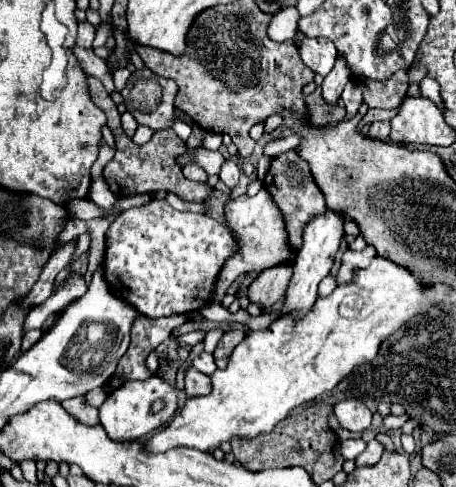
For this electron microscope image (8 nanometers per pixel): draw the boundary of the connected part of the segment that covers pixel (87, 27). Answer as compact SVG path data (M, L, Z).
M88 21L80 23L80 25L78 25L78 37L76 37L76 45L78 45L78 47L84 47L84 49L92 49L94 33L96 33L96 29L94 29L94 27L92 27Z

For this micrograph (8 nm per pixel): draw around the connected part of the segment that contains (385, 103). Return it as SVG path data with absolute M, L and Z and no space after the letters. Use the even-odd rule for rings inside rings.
M396 71L384 81L356 77L356 83L364 91L364 103L369 108L394 109L408 91L408 71Z

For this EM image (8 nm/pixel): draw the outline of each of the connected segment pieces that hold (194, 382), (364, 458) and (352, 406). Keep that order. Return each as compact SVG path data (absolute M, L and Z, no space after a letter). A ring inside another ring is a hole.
M194 367L186 369L186 395L194 397L194 395L206 395L210 393L210 377L200 373Z
M376 439L368 441L366 449L356 457L356 465L358 465L358 467L362 467L362 465L376 465L378 459L382 457L382 451L384 451L382 443L378 443Z
M346 399L346 401L340 401L334 405L334 415L340 423L342 429L348 429L348 431L366 431L372 423L372 413L370 409L358 401L358 399Z

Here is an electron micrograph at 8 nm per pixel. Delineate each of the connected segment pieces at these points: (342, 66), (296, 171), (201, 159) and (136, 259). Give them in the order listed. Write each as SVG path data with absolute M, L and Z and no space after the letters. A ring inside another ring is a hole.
M338 57L334 69L330 71L328 77L324 77L324 83L322 83L322 97L326 99L326 103L336 105L336 101L338 101L344 85L352 79L350 73L352 73L352 71L350 71L350 67L346 65L346 59Z
M290 149L282 155L272 157L270 169L264 177L264 187L266 191L272 195L274 203L278 205L278 209L284 215L284 223L286 223L286 231L288 231L288 241L292 249L302 247L302 227L306 223L306 219L310 219L310 215L318 215L318 211L326 211L326 201L324 201L324 193L322 189L316 185L310 165L308 161L304 161L298 151Z
M196 147L192 151L186 151L184 155L180 155L176 161L180 167L188 165L188 163L198 163L208 175L218 175L220 171L220 165L222 165L222 159L224 155L220 151L208 151L204 147Z
M164 199L122 211L106 231L106 281L114 295L158 319L198 311L212 301L216 275L236 243L230 229L206 213L180 213Z

